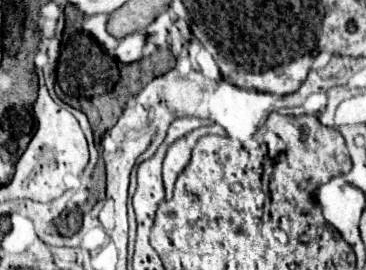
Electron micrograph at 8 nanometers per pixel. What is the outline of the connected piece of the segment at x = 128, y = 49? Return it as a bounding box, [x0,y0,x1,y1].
[116,33,146,63]

